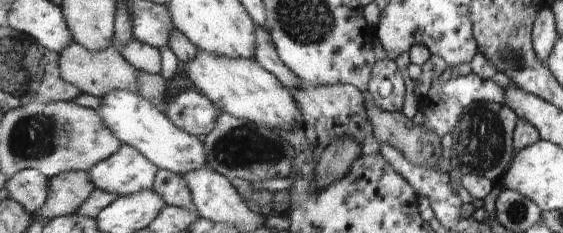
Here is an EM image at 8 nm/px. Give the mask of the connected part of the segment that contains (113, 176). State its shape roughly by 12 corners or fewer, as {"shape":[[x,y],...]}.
{"shape":[[122,144],[90,172],[97,189],[154,189],[159,168]]}

